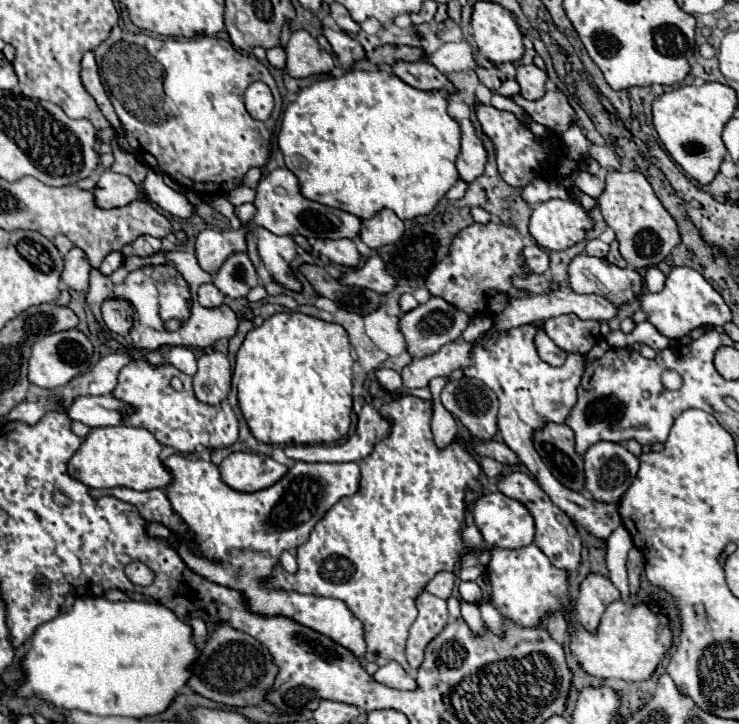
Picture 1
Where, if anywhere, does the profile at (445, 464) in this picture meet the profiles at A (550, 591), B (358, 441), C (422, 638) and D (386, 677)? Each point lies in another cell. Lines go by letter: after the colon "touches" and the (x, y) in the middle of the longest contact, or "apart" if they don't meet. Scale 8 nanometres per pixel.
A: touches (488, 575)
B: touches (381, 438)
C: touches (408, 633)
D: touches (399, 665)

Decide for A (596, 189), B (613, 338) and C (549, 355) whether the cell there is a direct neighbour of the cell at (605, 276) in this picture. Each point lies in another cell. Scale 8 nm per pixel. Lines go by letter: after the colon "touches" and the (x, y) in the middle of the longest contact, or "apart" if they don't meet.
A: apart
B: apart
C: apart

